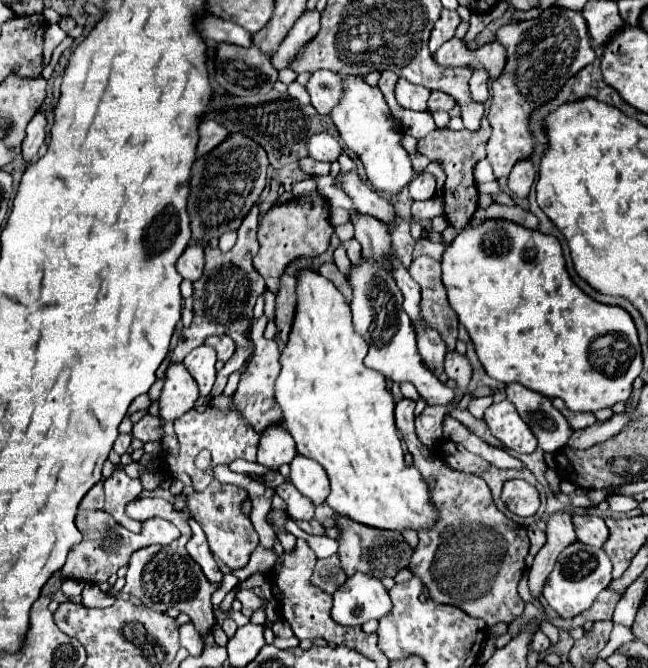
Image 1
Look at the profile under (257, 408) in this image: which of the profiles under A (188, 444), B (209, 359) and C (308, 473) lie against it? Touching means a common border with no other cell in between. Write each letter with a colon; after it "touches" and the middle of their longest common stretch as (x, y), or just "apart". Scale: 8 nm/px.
A: touches (244, 418)
B: apart
C: apart

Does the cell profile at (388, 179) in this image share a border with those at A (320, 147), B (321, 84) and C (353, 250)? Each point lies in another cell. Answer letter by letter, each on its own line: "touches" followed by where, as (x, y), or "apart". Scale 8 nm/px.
A: touches (342, 143)
B: touches (340, 98)
C: apart

